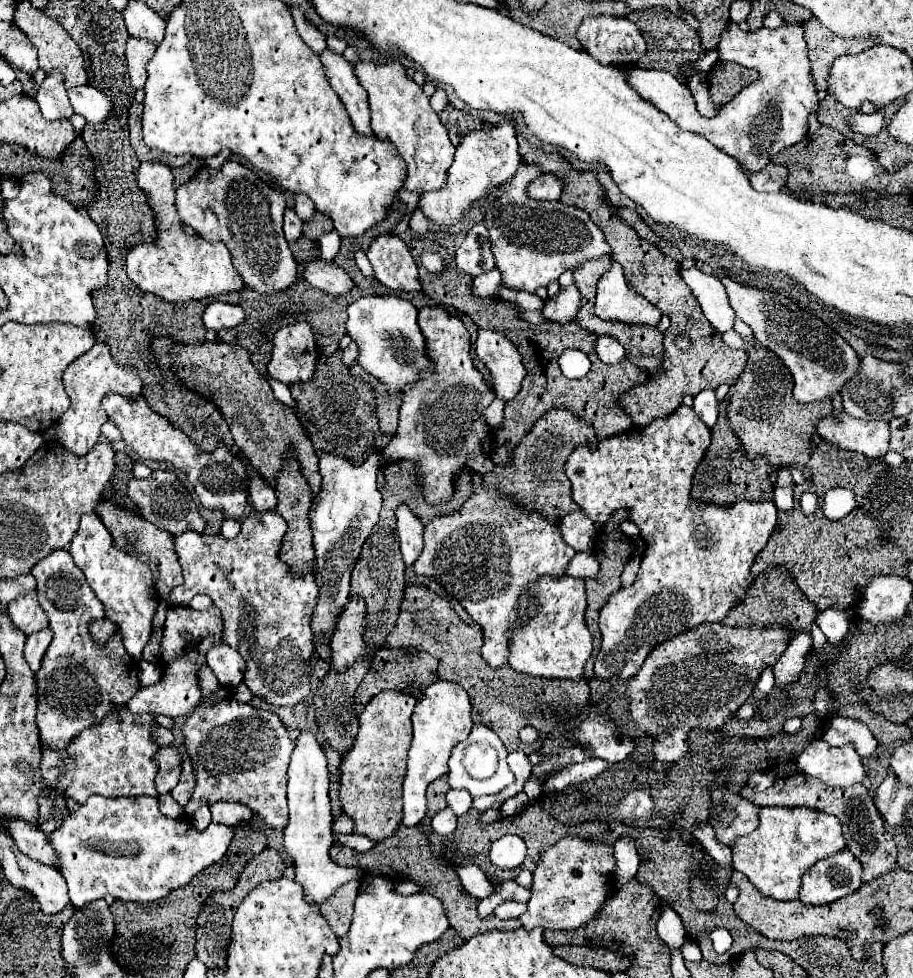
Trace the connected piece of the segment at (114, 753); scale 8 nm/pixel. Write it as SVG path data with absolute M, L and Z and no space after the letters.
M113 709L109 715L101 719L101 723L95 723L91 729L81 731L69 741L69 749L65 751L53 751L49 745L41 743L41 777L43 777L43 787L45 791L37 797L37 829L43 831L45 835L53 833L61 825L61 815L53 803L55 797L61 799L75 799L79 805L83 805L91 795L103 795L103 797L141 797L141 795L151 795L159 797L155 789L155 775L157 775L157 761L153 759L155 753L159 751L159 743L153 739L155 735L157 721L153 715L133 715L129 709Z

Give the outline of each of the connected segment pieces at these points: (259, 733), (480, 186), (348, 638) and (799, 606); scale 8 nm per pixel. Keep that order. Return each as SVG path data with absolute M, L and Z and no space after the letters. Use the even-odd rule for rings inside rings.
M207 665L199 669L199 681L203 705L185 721L183 727L187 753L195 765L197 777L195 791L185 805L185 813L193 815L201 805L233 801L249 805L269 827L283 829L287 825L287 767L295 741L289 737L289 731L275 713L239 703L231 695L213 703L213 693L217 693L221 685Z
M507 117L497 127L483 127L477 131L469 131L461 137L461 143L455 149L455 161L449 169L449 183L431 193L423 193L419 201L419 209L427 215L427 219L435 225L455 225L463 215L469 213L471 205L487 193L491 187L505 183L517 171L521 157L517 153L517 131L515 119Z
M353 599L349 601L347 609L341 613L337 621L335 637L331 639L331 651L333 651L333 665L337 669L345 669L353 665L355 657L361 655L361 649L365 649L365 643L361 641L361 629L365 627L365 605L361 601Z
M773 567L769 573L761 573L755 583L749 589L749 597L745 597L745 605L737 605L729 617L725 617L725 625L729 627L741 627L741 625L757 625L757 627L767 627L771 623L779 625L789 625L793 629L811 629L811 623L817 617L817 607L805 597L805 593L799 589L795 583L793 575L785 567Z

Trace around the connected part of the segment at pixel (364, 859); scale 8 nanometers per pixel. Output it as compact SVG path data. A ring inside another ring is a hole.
M403 825L391 839L385 839L385 841L373 845L373 849L369 849L367 853L359 853L359 855L353 853L347 847L333 845L330 850L330 857L341 867L359 867L363 873L381 873L383 877L389 877L391 881L415 881L421 887L421 891L431 893L433 897L441 899L451 927L455 931L463 933L461 937L465 937L465 941L479 935L479 933L485 933L485 931L493 931L493 929L507 931L507 929L519 929L521 927L519 919L511 919L511 921L501 921L497 917L481 919L477 915L479 901L461 889L455 869L451 865L445 865L439 857L433 855L433 849L431 849L427 835L417 825L415 827Z

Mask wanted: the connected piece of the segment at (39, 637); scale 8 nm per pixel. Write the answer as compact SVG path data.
M41 629L41 633L29 635L27 643L25 643L25 661L29 663L31 671L39 671L41 667L41 659L47 651L51 643L51 631L49 629Z

